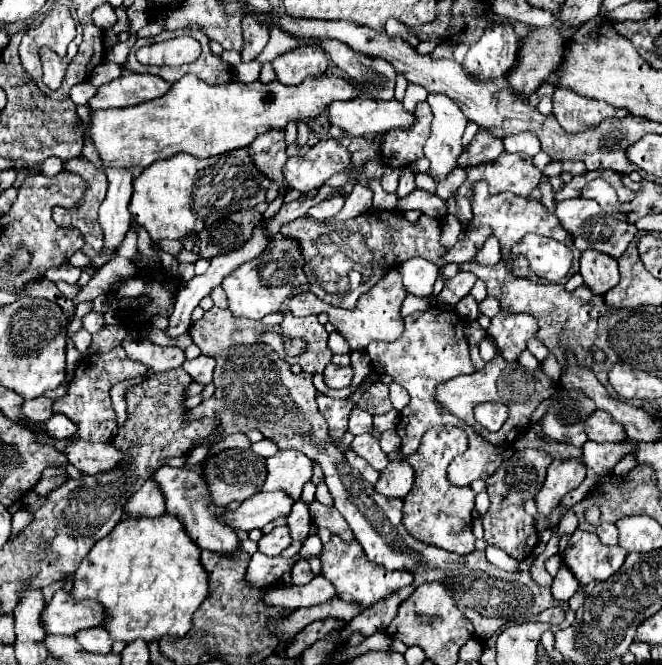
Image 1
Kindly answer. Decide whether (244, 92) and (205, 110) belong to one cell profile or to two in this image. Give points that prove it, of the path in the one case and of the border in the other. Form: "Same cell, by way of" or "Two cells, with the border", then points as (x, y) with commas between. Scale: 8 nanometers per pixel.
Same cell, by way of (240, 99)

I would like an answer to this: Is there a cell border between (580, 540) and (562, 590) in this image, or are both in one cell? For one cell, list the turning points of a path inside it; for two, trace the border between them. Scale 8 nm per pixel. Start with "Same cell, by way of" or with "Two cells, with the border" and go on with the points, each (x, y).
Two cells, with the border (562, 560), (569, 566), (569, 569), (572, 571), (572, 574), (575, 575), (580, 584)

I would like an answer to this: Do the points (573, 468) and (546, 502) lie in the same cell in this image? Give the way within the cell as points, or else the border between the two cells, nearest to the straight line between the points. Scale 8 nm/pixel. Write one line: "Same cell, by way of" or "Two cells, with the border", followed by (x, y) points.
Same cell, by way of (561, 485)

